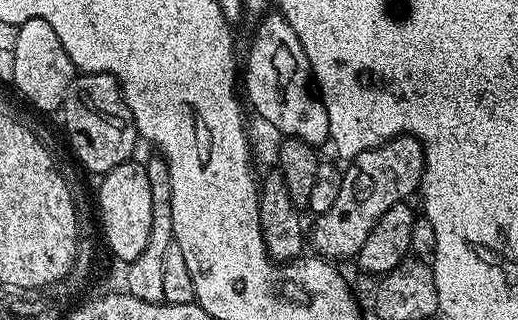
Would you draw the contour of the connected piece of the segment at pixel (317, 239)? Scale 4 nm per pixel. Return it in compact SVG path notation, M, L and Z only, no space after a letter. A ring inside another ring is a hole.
M399 136L393 141L382 143L376 149L362 151L347 162L342 173L342 187L338 190L338 199L330 211L319 214L316 222L310 225L310 245L323 260L333 263L340 261L351 262L362 251L362 243L366 243L370 231L374 231L374 223L390 211L390 207L407 202L411 193L415 194L420 188L420 180L424 177L424 146L415 137Z

